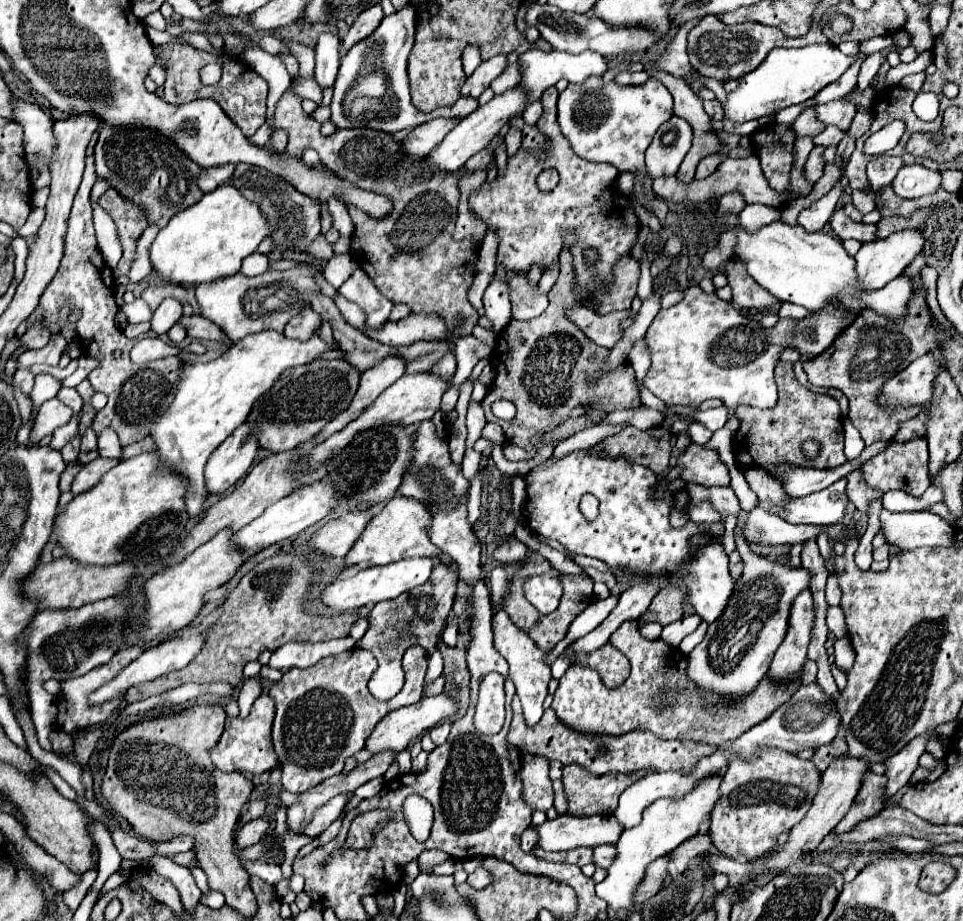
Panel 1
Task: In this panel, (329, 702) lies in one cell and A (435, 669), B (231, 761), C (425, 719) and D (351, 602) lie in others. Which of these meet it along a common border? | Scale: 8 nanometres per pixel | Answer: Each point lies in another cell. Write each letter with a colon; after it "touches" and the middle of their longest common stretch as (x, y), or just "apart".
A: touches (427, 667)
B: touches (271, 728)
C: touches (386, 715)
D: apart

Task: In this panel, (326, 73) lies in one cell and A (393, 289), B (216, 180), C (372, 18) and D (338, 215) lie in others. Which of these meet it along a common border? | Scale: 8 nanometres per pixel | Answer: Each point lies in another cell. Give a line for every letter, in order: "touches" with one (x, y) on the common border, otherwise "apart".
A: touches (314, 62)
B: apart
C: touches (339, 47)
D: apart

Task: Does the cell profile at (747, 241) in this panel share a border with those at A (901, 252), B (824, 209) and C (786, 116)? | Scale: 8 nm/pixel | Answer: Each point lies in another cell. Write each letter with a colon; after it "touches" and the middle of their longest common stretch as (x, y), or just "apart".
A: touches (874, 289)
B: touches (807, 230)
C: apart

